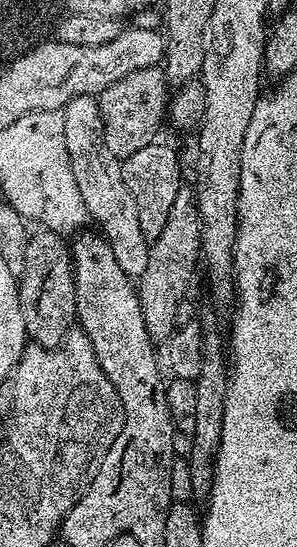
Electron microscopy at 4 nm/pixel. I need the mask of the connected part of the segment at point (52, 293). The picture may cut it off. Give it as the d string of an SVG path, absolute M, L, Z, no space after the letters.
M39 230L32 235L25 252L25 266L18 277L21 313L25 330L34 343L55 348L76 323L75 265L71 262L68 241L60 233Z

